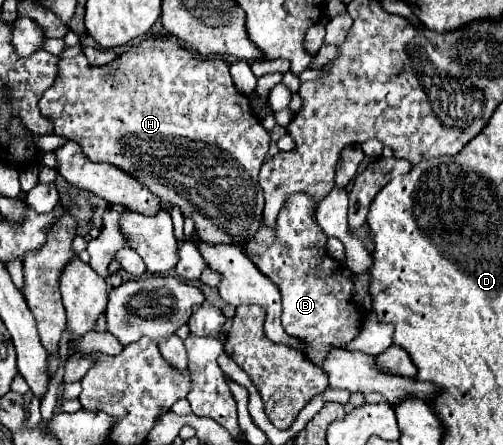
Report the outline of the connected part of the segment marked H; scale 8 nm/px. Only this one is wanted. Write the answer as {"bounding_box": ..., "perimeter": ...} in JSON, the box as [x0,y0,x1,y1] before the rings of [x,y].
{"bounding_box":[40,38,270,248],"perimeter":[[[154,38],[142,40],[138,46],[132,46],[128,52],[120,54],[116,60],[112,60],[110,64],[104,64],[104,66],[92,66],[92,64],[88,64],[84,54],[78,54],[74,58],[64,58],[58,62],[56,80],[40,98],[40,112],[44,118],[48,118],[52,122],[54,134],[58,134],[66,140],[78,142],[86,158],[90,158],[92,162],[108,162],[108,164],[120,168],[128,176],[136,178],[142,186],[146,186],[154,196],[158,196],[164,206],[168,206],[168,208],[178,206],[182,216],[194,220],[194,232],[206,244],[236,244],[242,248],[258,232],[260,220],[262,220],[262,210],[264,210],[264,192],[258,184],[258,172],[260,172],[264,158],[268,154],[270,134],[262,128],[256,112],[252,110],[250,98],[240,94],[234,88],[234,82],[230,78],[230,62],[228,60],[196,58],[192,52],[188,52],[186,48],[182,48],[170,40],[154,40]]]}

